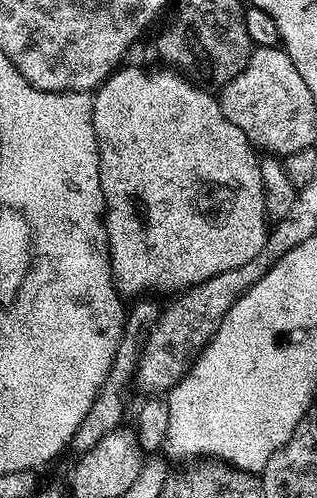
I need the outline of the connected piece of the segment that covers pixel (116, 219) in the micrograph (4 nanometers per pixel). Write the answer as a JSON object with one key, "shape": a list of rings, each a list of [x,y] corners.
{"shape":[[[120,67],[112,72],[103,85],[95,90],[92,98],[92,126],[98,143],[100,175],[106,179],[109,190],[116,189],[116,209],[109,208],[104,214],[112,278],[116,280],[117,291],[125,298],[136,299],[141,295],[154,295],[150,293],[176,295],[214,275],[222,275],[222,271],[234,271],[234,267],[250,263],[250,259],[254,259],[254,255],[262,251],[270,232],[270,222],[264,215],[264,192],[258,153],[246,139],[246,135],[242,135],[242,131],[238,131],[238,127],[234,127],[234,123],[230,123],[226,115],[222,115],[219,100],[213,94],[211,97],[207,88],[189,81],[187,77],[175,71],[147,73],[144,69],[124,68]]]}

